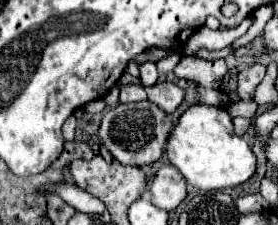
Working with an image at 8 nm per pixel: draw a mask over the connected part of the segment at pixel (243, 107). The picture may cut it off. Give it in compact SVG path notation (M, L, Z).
M235 102L231 108L229 108L229 114L235 118L235 116L243 116L243 118L253 118L255 116L255 102Z

